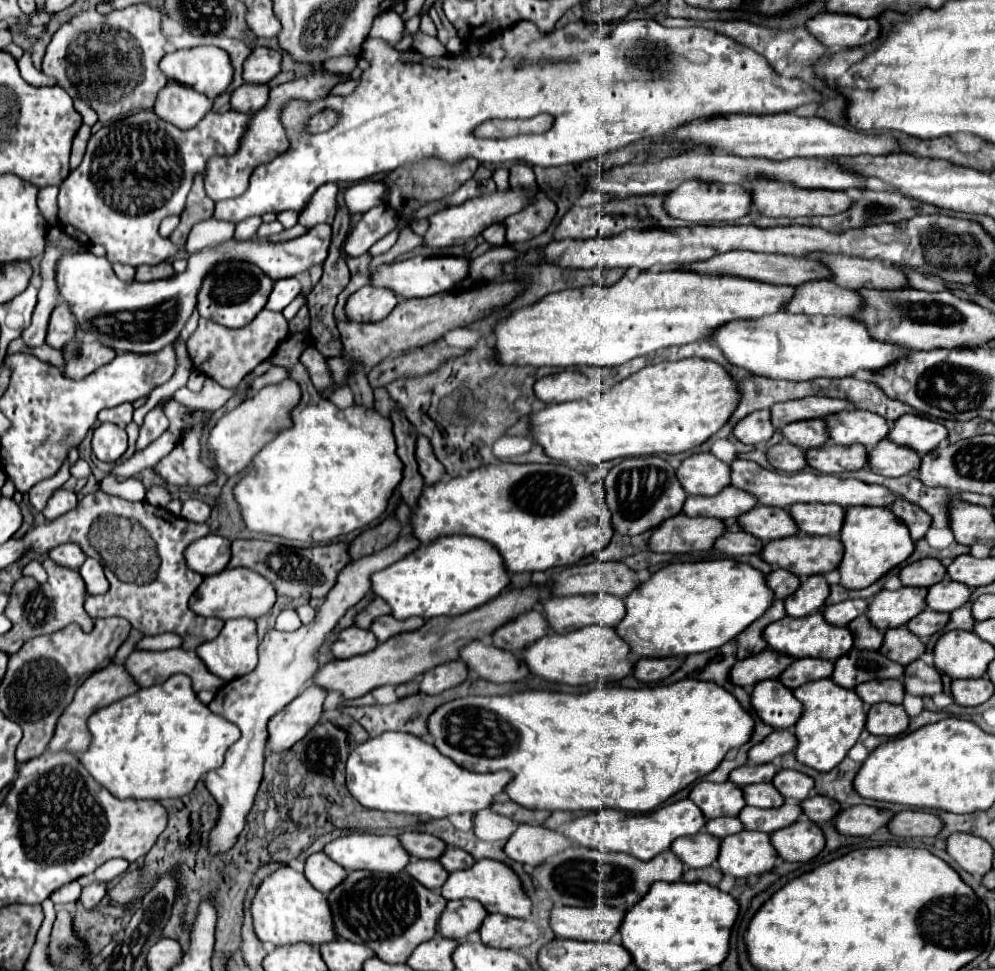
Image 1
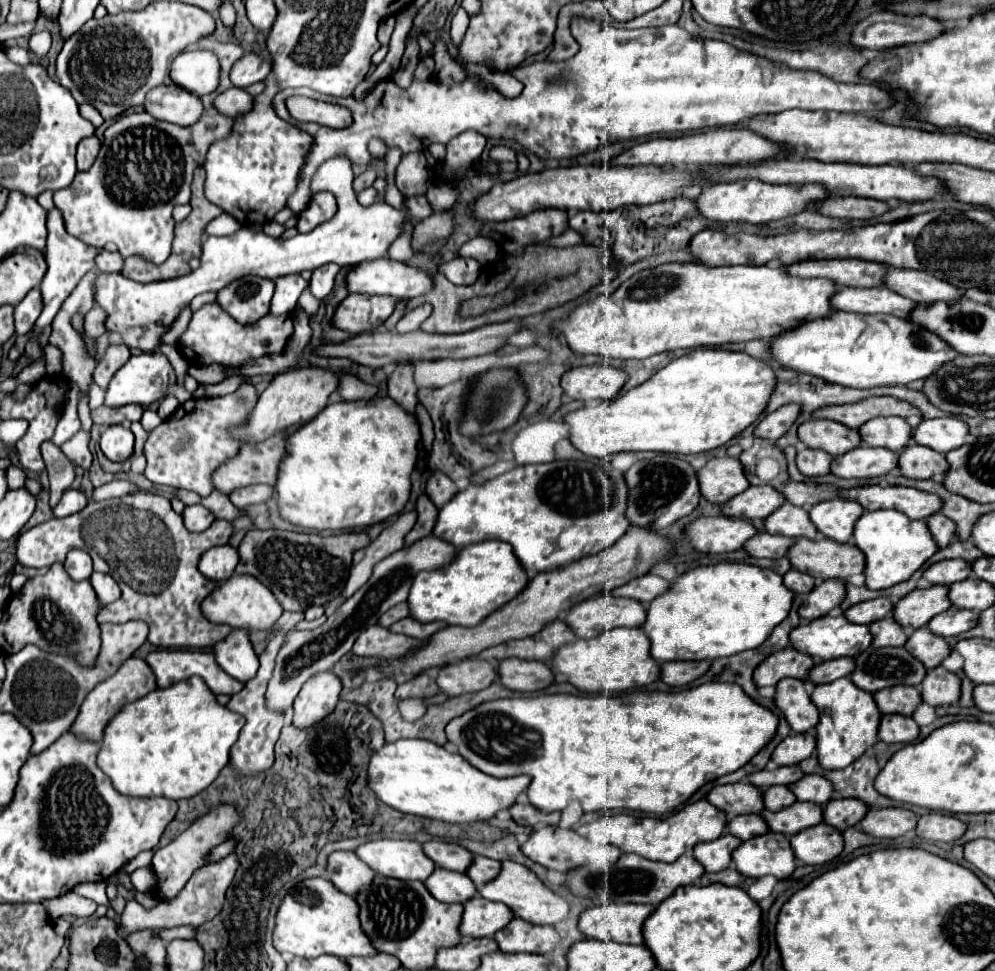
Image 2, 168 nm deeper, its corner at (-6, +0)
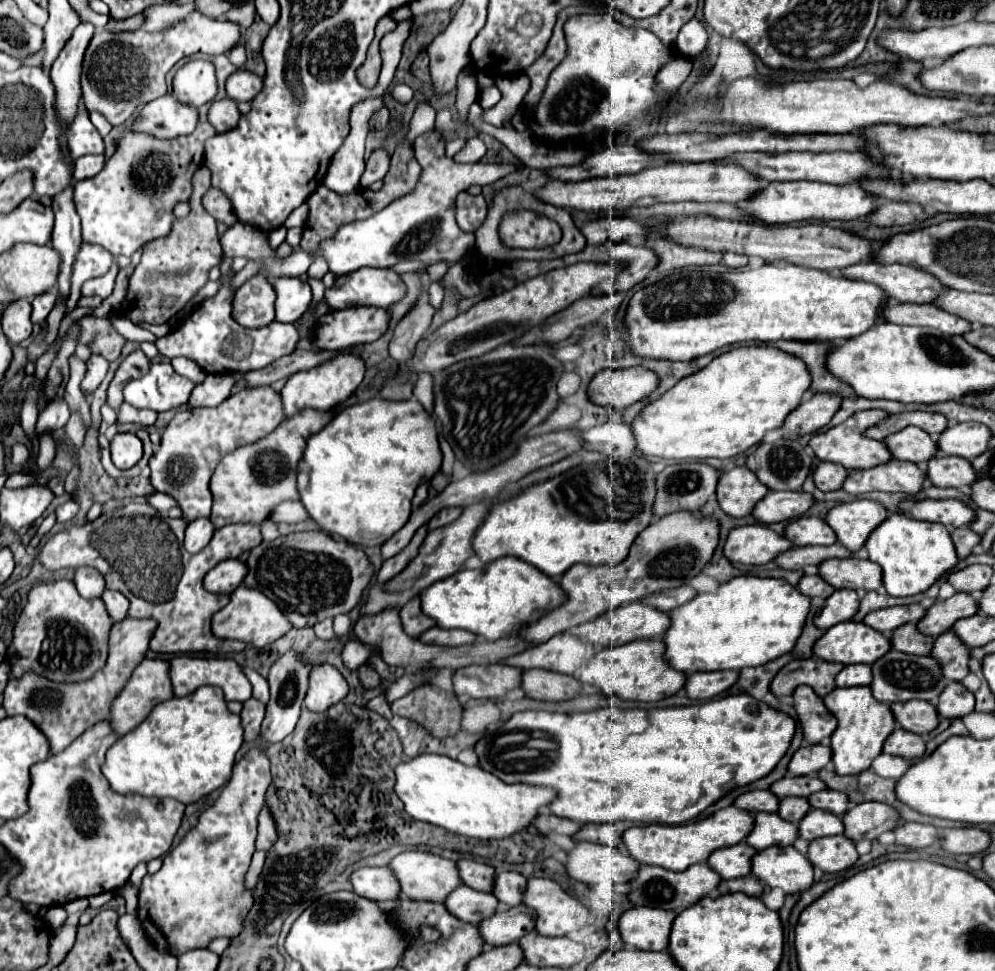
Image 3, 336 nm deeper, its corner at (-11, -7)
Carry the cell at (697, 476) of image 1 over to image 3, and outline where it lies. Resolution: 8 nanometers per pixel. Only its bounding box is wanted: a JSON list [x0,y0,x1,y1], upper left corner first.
[717,467,769,517]

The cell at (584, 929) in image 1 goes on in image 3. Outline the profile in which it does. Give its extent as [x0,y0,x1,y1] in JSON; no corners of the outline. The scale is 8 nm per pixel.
[619,907,675,951]

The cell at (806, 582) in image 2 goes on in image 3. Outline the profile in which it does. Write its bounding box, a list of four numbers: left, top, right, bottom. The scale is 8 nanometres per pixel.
[797,575,835,599]

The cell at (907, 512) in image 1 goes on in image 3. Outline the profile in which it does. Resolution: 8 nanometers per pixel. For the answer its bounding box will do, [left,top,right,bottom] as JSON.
[951,527,979,559]

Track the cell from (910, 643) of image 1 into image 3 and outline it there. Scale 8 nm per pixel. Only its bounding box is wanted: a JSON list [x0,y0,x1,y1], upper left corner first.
[931,631,969,681]

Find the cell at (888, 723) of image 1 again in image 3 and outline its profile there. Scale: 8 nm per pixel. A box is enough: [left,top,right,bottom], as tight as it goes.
[883,727,925,759]

